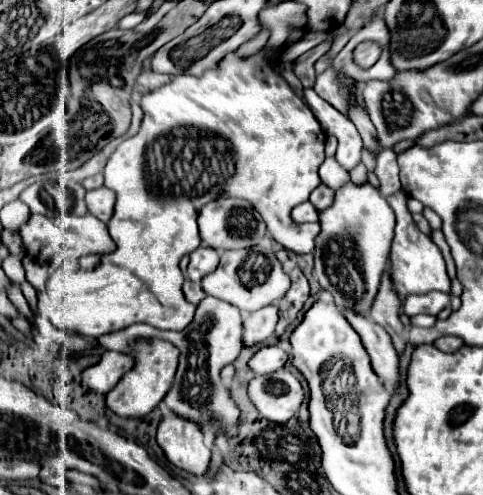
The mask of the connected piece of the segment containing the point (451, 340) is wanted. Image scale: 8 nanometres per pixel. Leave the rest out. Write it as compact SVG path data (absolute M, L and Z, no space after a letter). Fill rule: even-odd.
M444 335L444 337L436 339L432 345L434 345L434 347L438 347L440 351L452 353L452 351L456 351L458 347L462 347L464 343L462 343L462 339L456 339L456 337L452 337L452 335Z

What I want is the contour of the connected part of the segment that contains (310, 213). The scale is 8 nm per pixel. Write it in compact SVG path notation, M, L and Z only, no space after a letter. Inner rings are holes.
M306 201L306 203L292 209L292 219L296 223L316 223L318 221L318 211L314 209L314 205L310 201Z

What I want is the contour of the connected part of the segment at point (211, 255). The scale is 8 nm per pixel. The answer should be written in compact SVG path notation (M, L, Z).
M198 247L196 251L190 253L190 265L188 265L188 279L190 281L200 281L208 273L212 273L218 267L218 251L210 247Z

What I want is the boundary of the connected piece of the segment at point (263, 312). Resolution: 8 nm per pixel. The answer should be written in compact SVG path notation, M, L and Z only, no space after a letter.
M268 305L264 309L258 309L250 315L244 317L244 337L242 343L246 347L258 345L262 341L266 341L268 337L274 335L274 327L278 321L278 307L276 305Z

